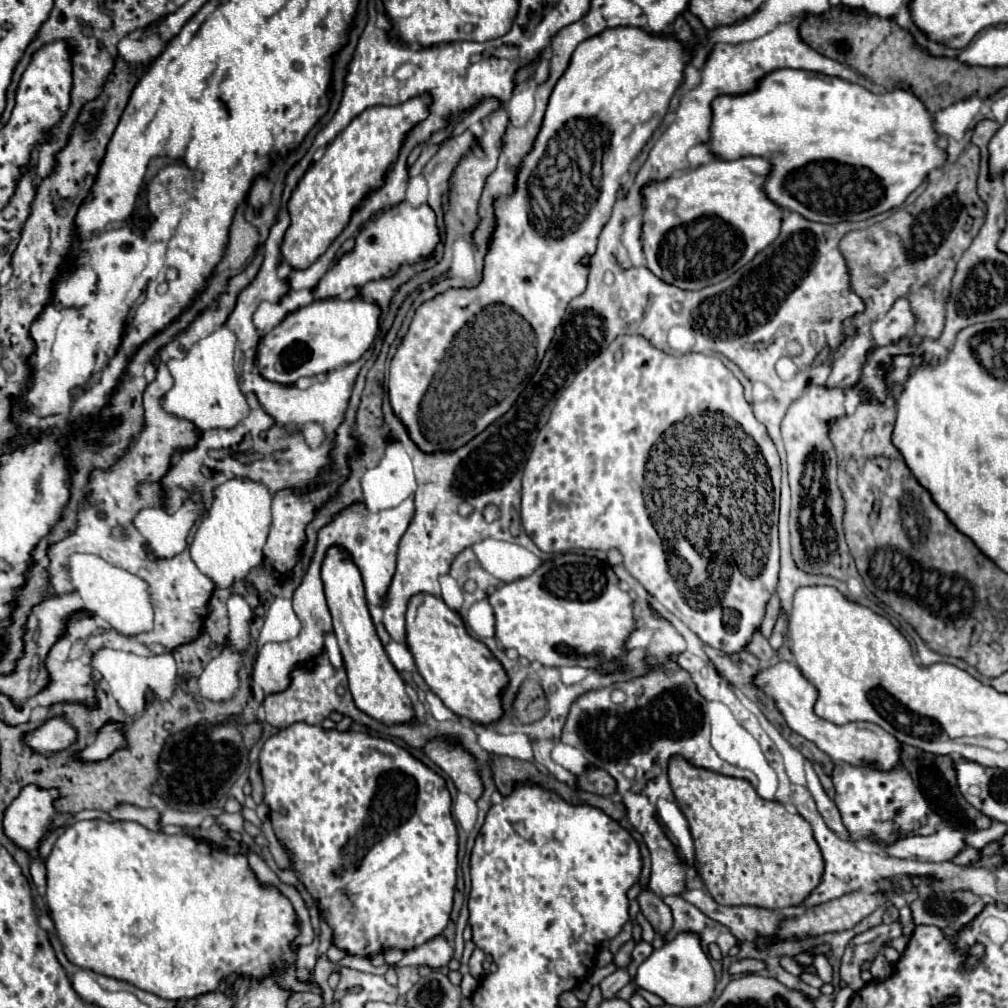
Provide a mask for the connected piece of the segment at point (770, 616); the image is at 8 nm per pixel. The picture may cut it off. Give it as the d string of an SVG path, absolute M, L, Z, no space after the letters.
M772 594L772 598L768 600L768 606L766 606L766 616L764 616L764 622L762 622L762 634L768 638L772 628L774 628L774 622L776 622L776 616L778 616L778 610L780 610L780 598L776 594Z

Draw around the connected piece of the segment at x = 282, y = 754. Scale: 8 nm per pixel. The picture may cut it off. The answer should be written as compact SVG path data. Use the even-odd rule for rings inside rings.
M296 722L296 726L288 726L288 730L280 730L270 736L260 750L260 772L264 780L264 804L270 808L270 822L276 832L276 838L282 842L292 866L290 870L298 876L304 888L310 892L314 906L320 912L320 918L332 928L332 944L346 954L372 958L386 950L414 950L420 944L432 940L442 934L446 924L450 922L450 912L454 906L454 890L456 890L456 870L458 870L458 832L450 814L452 798L446 788L442 776L438 776L432 768L416 760L408 750L396 746L390 740L376 738L364 732L352 730L326 730L322 726L308 726L306 722Z

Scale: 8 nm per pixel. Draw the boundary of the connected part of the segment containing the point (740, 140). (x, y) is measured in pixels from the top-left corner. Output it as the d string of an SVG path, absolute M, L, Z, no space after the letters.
M774 70L770 74L766 74L764 78L758 80L756 88L752 92L746 94L738 94L738 96L718 96L712 102L712 126L710 126L710 138L708 138L708 148L714 156L718 156L720 160L736 160L742 156L760 156L764 160L768 160L772 164L772 170L764 182L764 192L766 196L780 206L782 210L790 210L790 212L798 212L800 216L804 216L806 220L812 222L824 222L824 224L836 224L836 222L844 222L844 220L852 220L852 222L860 222L860 220L868 220L876 214L882 214L886 210L892 210L896 206L900 206L920 184L922 180L928 176L930 170L940 168L946 162L946 152L942 148L936 146L938 134L932 128L932 116L928 114L928 110L924 108L924 104L910 92L906 90L892 90L886 94L872 94L870 90L846 82L842 78L832 78L818 74L818 72L806 72L806 70Z

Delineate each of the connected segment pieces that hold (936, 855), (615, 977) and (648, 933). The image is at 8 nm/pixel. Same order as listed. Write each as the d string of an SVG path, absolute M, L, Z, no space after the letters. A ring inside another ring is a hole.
M944 826L936 834L930 836L908 836L898 840L896 844L886 846L896 858L920 860L920 862L952 862L964 848L968 848L964 832L952 830L952 826Z
M618 968L616 972L612 972L610 976L606 976L602 982L600 982L600 990L602 990L602 996L608 1000L612 998L622 986L630 984L630 974L626 968Z
M641 912L638 913L636 922L640 924L642 928L642 939L648 943L652 943L652 941L656 938L657 933Z

